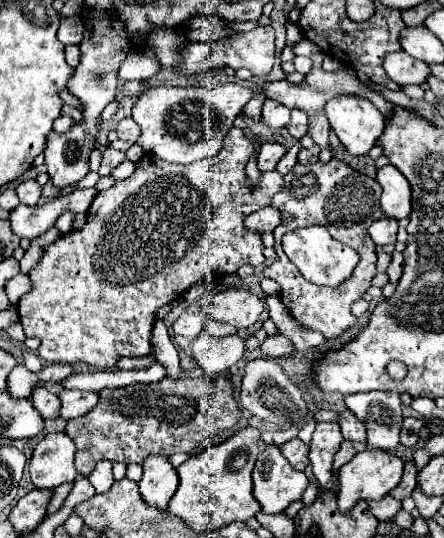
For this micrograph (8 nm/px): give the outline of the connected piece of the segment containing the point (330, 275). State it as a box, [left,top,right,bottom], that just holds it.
[283,227,359,287]

